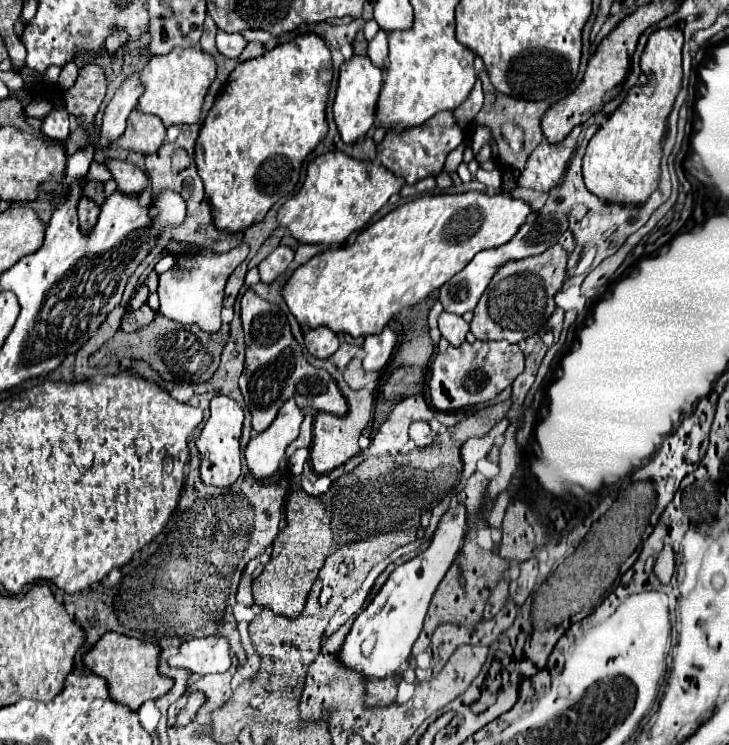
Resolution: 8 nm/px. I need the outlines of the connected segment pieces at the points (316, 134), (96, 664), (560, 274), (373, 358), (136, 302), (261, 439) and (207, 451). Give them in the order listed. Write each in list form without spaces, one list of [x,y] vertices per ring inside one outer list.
[[[315,33],[297,35],[293,41],[277,45],[275,49],[255,59],[243,61],[231,71],[219,99],[215,101],[199,131],[195,145],[199,177],[205,183],[205,197],[209,199],[213,223],[217,229],[227,233],[245,231],[247,227],[259,223],[275,201],[295,189],[301,161],[327,135],[325,105],[331,77],[331,51]]]
[[[105,633],[93,647],[83,655],[83,663],[97,673],[99,677],[107,679],[111,699],[127,705],[131,711],[137,711],[147,699],[163,697],[171,687],[173,679],[159,675],[159,647],[155,643],[147,643],[135,637],[125,637],[119,633]]]
[[[553,245],[543,255],[507,263],[495,273],[491,287],[483,293],[479,305],[475,307],[471,333],[477,339],[487,341],[505,339],[509,343],[521,343],[527,337],[533,337],[555,311],[553,297],[565,281],[565,271],[567,271],[567,251],[563,251],[561,245]]]
[[[385,327],[377,335],[367,335],[365,345],[363,345],[363,351],[365,351],[363,369],[381,371],[385,367],[385,363],[391,359],[395,343],[397,343],[397,335],[389,327]]]
[[[139,285],[139,287],[133,291],[133,297],[131,297],[131,309],[137,309],[137,307],[145,305],[145,301],[147,301],[147,295],[149,295],[149,289],[147,289],[147,285]]]
[[[289,399],[287,403],[283,403],[277,413],[277,419],[267,427],[267,431],[251,437],[245,449],[245,459],[249,471],[257,479],[265,479],[279,469],[285,449],[299,435],[303,417],[305,413],[295,405],[293,399]]]
[[[217,395],[211,399],[211,415],[197,439],[197,449],[201,453],[201,479],[207,485],[229,487],[241,475],[241,425],[243,425],[243,409],[231,397]]]

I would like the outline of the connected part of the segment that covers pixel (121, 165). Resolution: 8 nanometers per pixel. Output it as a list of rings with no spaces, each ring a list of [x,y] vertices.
[[[109,159],[107,167],[113,173],[113,179],[117,181],[119,191],[123,195],[141,195],[143,189],[147,187],[147,181],[149,181],[147,175],[139,167],[135,167],[133,163]]]

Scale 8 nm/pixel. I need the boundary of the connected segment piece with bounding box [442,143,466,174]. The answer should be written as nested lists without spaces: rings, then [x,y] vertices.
[[[462,143],[455,150],[449,153],[442,170],[444,173],[451,174],[453,172],[456,172],[458,166],[463,161],[463,153],[465,148],[466,145]]]

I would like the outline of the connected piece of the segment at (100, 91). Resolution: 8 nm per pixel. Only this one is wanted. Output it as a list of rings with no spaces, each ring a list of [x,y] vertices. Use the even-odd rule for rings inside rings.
[[[95,63],[79,71],[77,83],[65,93],[67,111],[79,119],[87,129],[93,127],[93,119],[106,95],[107,83],[103,69]]]

